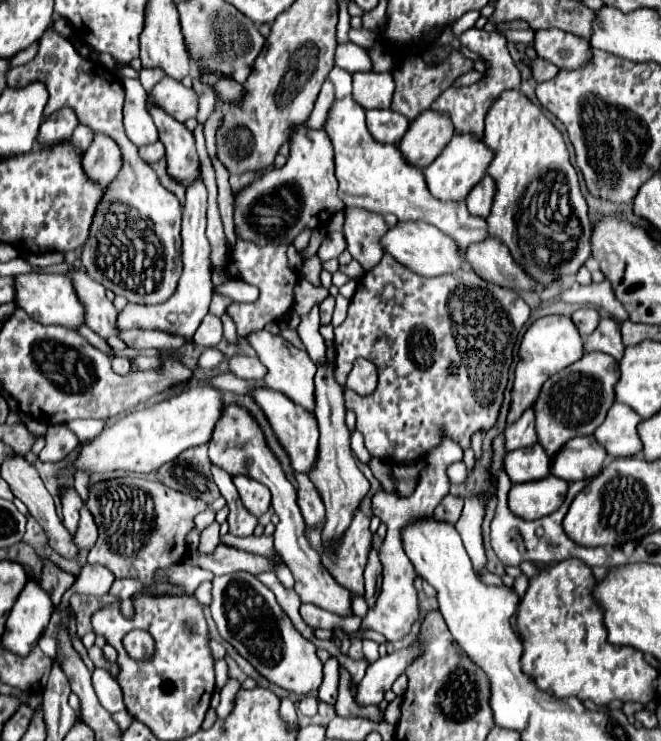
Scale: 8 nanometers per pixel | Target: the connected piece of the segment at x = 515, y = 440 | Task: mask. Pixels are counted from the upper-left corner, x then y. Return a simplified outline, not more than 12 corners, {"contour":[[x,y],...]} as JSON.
{"contour":[[535,410],[505,428],[505,448],[533,446]]}

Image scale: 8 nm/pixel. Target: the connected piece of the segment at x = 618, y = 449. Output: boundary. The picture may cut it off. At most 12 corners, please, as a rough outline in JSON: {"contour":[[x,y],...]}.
{"contour":[[613,404],[595,438],[609,456],[643,450],[641,418],[625,404]]}

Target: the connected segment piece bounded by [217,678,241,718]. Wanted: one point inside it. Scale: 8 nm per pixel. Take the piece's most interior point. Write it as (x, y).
(228, 694)

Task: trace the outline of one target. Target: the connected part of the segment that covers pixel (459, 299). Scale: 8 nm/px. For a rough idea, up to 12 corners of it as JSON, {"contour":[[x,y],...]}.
{"contour":[[389,254],[335,328],[371,456],[495,426],[531,308]]}

